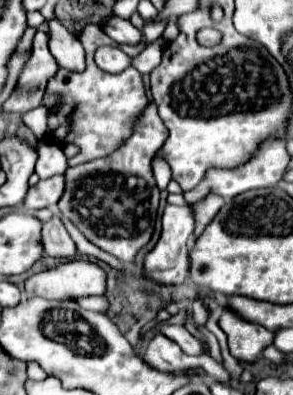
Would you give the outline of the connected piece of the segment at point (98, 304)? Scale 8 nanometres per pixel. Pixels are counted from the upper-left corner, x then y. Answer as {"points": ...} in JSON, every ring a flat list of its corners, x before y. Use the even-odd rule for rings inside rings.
{"points":[[84,296,77,298,76,302,82,307,90,308,90,310,106,310,108,308,108,300,104,296]]}

